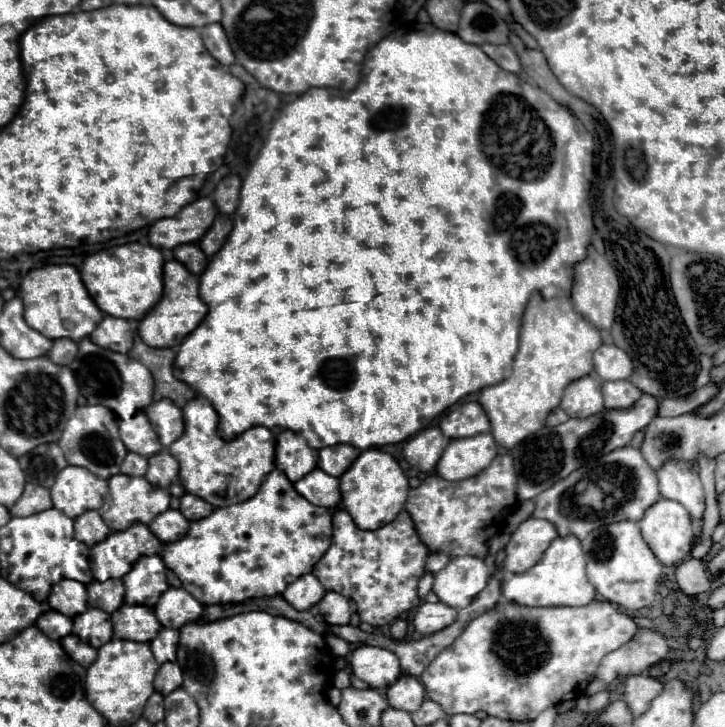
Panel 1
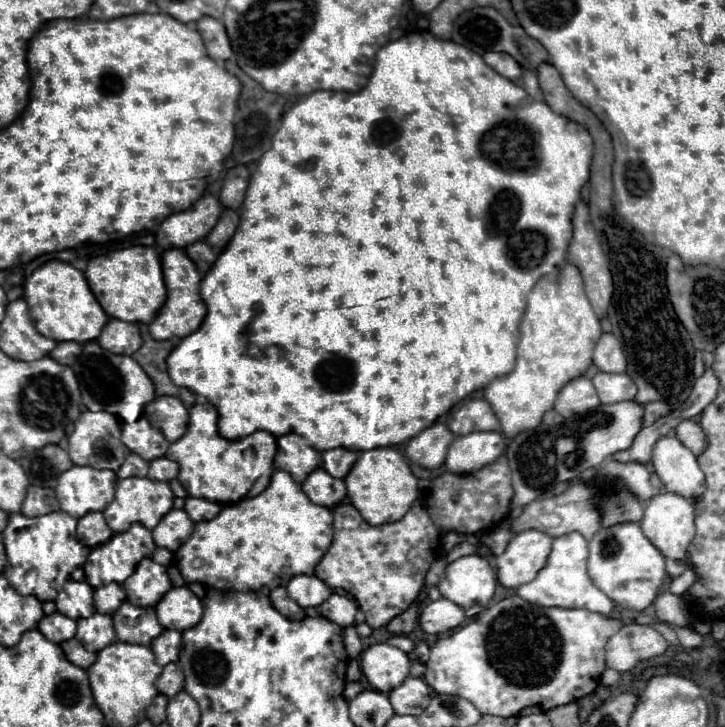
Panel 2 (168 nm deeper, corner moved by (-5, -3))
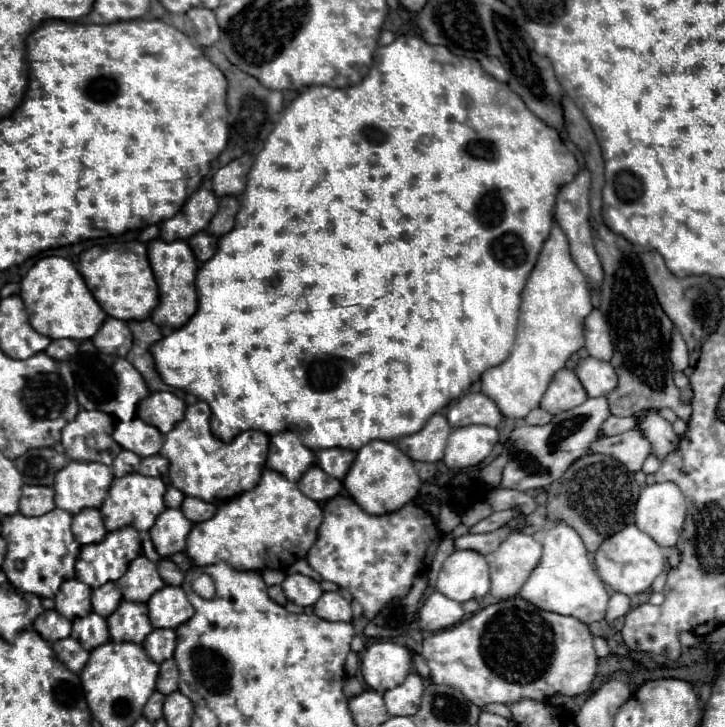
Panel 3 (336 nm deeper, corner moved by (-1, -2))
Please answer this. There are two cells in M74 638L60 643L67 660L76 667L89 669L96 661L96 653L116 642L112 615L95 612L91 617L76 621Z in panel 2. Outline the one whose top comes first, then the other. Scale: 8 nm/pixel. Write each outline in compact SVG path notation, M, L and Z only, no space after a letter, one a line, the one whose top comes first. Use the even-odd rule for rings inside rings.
M95 612L91 617L81 618L76 622L74 639L78 639L87 651L96 654L107 645L116 642L112 615Z
M68 639L60 643L64 655L67 660L71 660L71 663L75 664L76 667L83 669L89 669L96 661L96 654L92 651L87 651L86 647L79 642L78 639Z

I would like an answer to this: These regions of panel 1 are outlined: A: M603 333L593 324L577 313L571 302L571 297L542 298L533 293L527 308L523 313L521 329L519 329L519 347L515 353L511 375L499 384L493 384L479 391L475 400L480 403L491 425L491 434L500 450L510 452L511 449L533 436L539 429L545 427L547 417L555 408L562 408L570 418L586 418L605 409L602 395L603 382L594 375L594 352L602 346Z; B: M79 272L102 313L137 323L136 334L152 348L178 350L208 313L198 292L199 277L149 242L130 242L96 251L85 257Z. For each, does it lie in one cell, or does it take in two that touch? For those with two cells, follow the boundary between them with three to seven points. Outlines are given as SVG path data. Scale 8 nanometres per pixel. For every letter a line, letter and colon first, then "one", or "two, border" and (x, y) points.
A: two, border (593, 374), (574, 379), (563, 391), (559, 406)
B: two, border (166, 257), (162, 268), (162, 295), (137, 323)

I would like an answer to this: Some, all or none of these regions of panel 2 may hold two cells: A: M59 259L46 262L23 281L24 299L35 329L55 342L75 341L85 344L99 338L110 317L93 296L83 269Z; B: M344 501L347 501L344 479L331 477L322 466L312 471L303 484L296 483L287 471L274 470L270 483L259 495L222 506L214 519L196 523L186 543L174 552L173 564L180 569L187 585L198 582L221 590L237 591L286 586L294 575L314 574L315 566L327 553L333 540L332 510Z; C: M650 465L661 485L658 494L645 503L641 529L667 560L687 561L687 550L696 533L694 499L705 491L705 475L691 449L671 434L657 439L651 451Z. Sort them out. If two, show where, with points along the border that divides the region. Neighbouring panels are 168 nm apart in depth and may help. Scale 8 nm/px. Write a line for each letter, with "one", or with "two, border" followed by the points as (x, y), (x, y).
A: one
B: two, border (301, 484), (300, 488), (303, 493), (312, 502), (327, 506), (331, 510)
C: two, border (659, 491), (674, 492), (693, 500)

